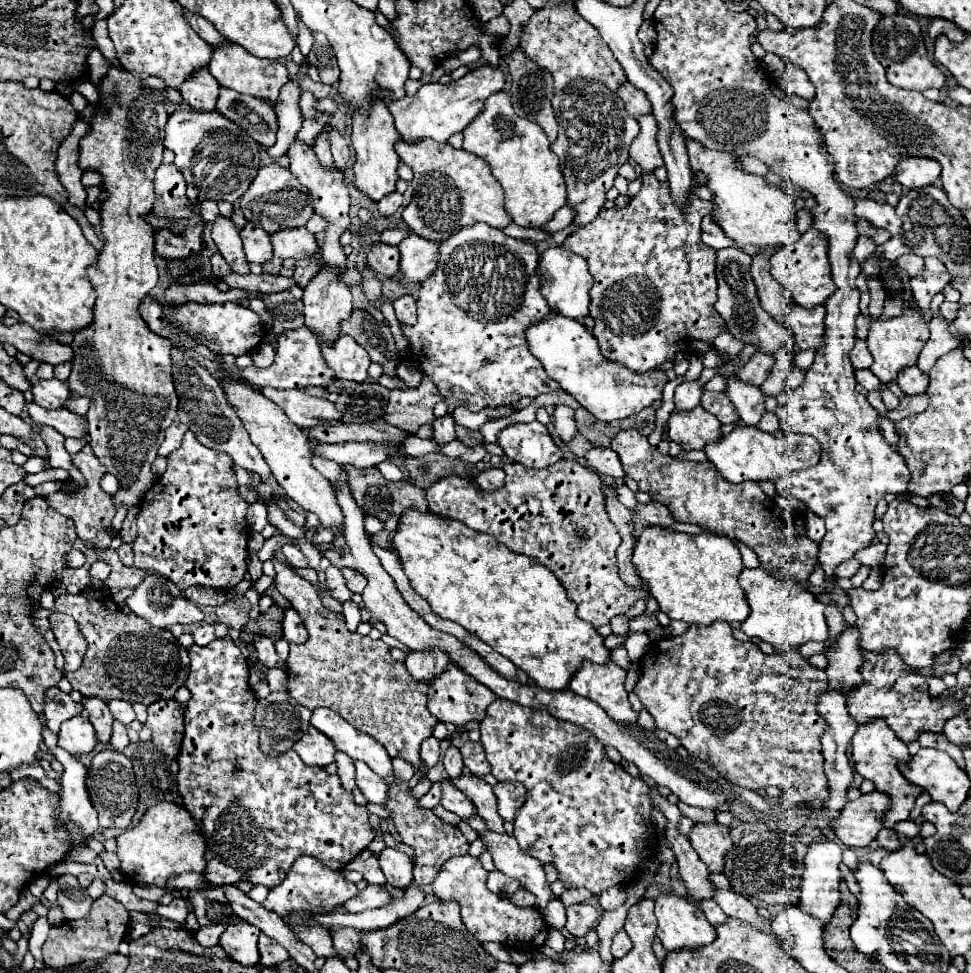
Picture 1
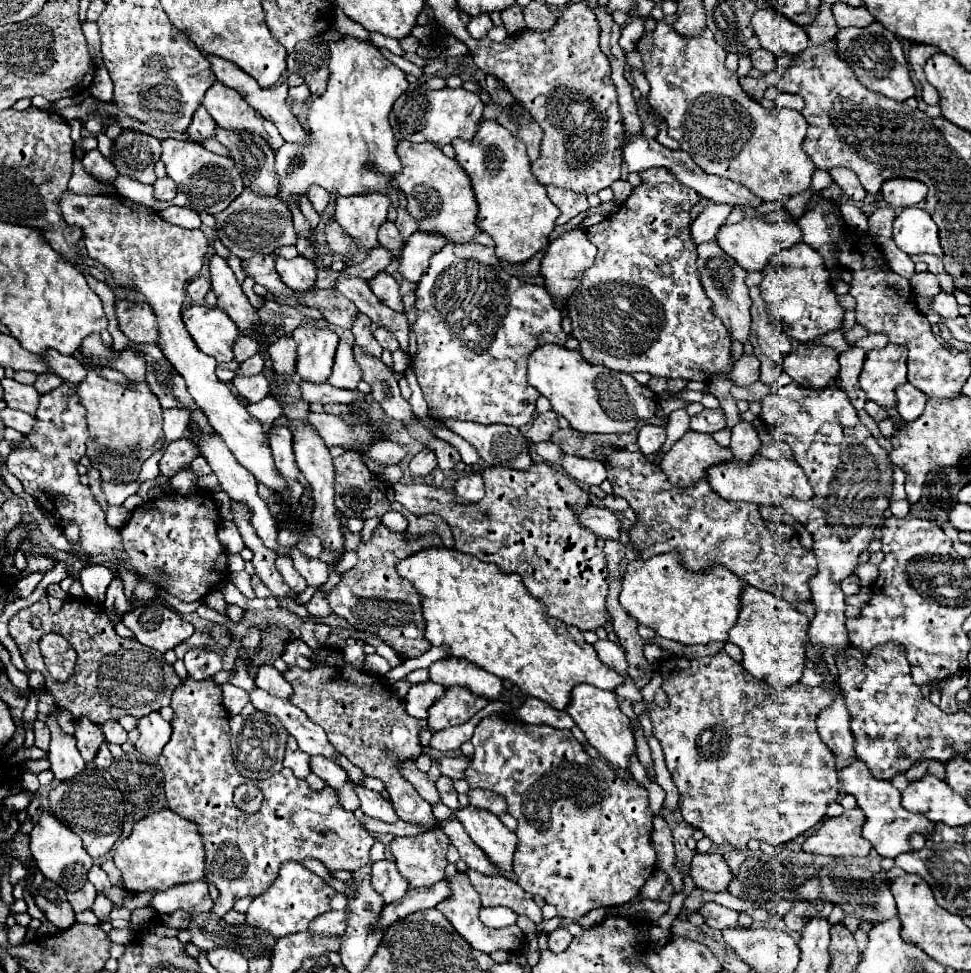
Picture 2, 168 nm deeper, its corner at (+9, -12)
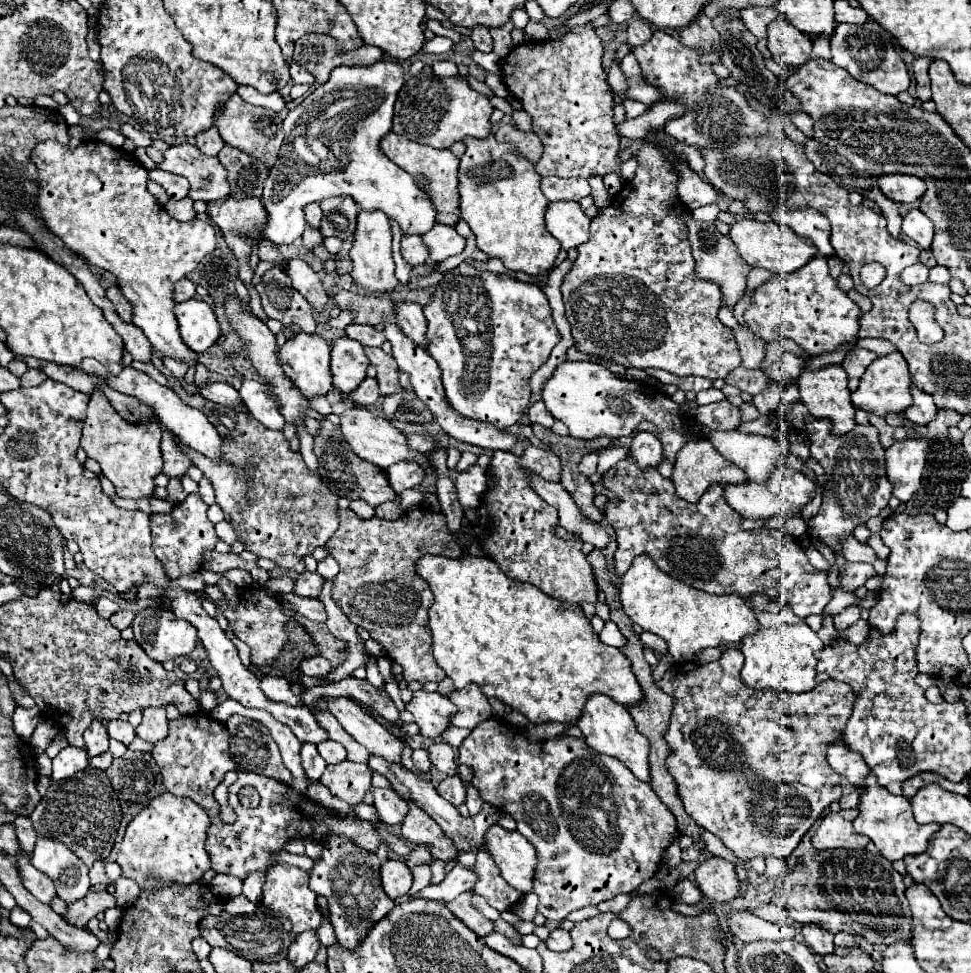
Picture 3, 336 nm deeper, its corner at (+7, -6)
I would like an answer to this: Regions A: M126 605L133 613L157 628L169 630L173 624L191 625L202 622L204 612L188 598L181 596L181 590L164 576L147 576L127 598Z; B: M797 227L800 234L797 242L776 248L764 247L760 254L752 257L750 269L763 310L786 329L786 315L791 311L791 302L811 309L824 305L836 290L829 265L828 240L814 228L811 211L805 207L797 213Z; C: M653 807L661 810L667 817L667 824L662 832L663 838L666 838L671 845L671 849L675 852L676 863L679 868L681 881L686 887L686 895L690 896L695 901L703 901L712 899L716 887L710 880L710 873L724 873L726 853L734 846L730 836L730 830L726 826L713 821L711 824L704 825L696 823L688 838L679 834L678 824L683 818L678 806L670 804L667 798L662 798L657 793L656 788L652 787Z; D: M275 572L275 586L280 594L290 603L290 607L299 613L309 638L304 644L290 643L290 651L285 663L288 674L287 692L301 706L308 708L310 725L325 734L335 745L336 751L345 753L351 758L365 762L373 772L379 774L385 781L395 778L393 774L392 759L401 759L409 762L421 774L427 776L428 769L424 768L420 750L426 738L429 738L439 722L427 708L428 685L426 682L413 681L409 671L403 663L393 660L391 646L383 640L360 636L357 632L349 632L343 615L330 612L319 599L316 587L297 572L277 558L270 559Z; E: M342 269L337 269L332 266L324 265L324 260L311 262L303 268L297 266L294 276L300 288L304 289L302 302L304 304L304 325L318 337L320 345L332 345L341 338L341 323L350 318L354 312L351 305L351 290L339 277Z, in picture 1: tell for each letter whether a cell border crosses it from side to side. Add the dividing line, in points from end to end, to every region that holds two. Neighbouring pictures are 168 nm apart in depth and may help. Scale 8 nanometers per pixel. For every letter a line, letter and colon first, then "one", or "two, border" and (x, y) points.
A: one
B: two, border (776, 248), (768, 258), (769, 272), (787, 293), (791, 301)
C: two, border (688, 838), (697, 857), (710, 872)
D: two, border (311, 712), (316, 707), (332, 709), (354, 727), (373, 737), (384, 748), (391, 759)
E: two, border (324, 265), (313, 277), (304, 289)

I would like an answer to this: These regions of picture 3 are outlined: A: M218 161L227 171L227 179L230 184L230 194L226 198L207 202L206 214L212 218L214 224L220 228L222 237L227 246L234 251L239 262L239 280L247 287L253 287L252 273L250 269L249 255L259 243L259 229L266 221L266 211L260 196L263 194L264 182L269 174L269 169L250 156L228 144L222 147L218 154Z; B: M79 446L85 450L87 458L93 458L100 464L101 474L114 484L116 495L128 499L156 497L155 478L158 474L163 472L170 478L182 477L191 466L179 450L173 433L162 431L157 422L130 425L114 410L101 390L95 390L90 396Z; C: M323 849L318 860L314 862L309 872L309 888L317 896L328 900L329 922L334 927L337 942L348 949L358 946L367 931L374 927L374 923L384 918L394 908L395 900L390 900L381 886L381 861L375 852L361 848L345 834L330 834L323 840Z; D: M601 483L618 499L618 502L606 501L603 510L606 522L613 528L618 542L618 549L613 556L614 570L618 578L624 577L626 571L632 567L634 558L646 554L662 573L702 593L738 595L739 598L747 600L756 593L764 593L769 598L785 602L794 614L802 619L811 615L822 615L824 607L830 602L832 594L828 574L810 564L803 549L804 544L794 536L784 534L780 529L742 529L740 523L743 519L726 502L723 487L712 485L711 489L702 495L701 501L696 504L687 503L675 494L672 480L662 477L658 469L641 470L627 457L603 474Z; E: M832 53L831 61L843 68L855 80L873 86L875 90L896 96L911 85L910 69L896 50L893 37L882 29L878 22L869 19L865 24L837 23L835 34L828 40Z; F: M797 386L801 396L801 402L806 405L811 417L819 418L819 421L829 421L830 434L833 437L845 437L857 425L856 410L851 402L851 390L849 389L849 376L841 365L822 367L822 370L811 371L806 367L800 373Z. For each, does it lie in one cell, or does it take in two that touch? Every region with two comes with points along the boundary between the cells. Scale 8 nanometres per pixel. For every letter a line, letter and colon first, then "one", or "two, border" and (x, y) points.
A: two, border (229, 194), (235, 198), (259, 198)
B: two, border (163, 431), (158, 443), (163, 471)
C: one
D: one
E: one
F: one

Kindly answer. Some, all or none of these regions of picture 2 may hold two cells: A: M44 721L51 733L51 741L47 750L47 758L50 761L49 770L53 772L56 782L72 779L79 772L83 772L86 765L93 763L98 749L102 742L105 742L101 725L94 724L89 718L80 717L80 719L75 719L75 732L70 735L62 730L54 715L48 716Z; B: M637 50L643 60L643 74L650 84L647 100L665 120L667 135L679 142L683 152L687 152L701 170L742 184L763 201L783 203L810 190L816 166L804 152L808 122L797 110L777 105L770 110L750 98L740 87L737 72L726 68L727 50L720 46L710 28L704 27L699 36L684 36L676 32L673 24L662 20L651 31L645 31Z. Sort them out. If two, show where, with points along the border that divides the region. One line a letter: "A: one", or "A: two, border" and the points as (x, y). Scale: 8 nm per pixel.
A: two, border (73, 734), (79, 754), (87, 764)
B: one

